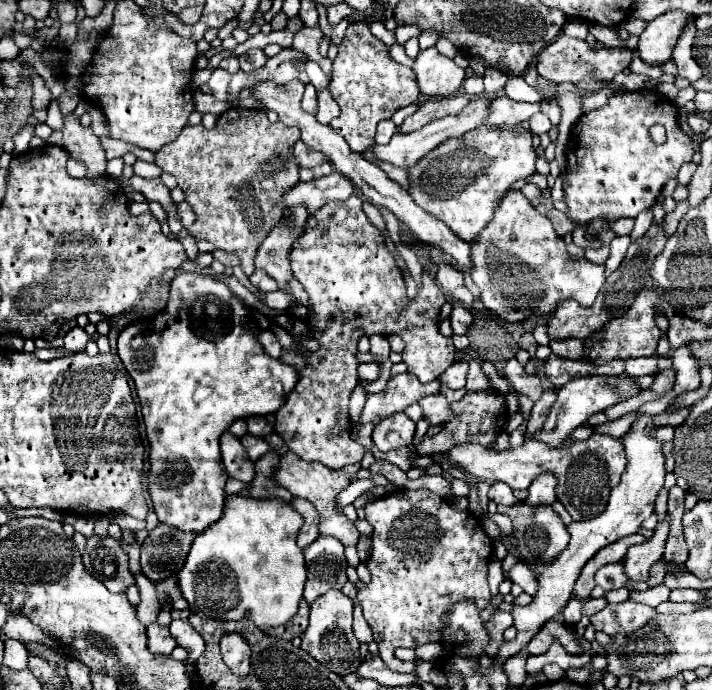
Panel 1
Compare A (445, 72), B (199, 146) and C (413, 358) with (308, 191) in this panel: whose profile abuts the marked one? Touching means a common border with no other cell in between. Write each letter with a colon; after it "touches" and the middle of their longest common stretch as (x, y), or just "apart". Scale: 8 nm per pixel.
A: apart
B: touches (286, 191)
C: touches (330, 201)

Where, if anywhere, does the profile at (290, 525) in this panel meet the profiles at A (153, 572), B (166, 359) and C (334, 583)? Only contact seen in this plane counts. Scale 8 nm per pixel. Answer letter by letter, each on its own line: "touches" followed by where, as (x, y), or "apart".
A: touches (187, 554)
B: touches (218, 519)
C: touches (306, 572)

